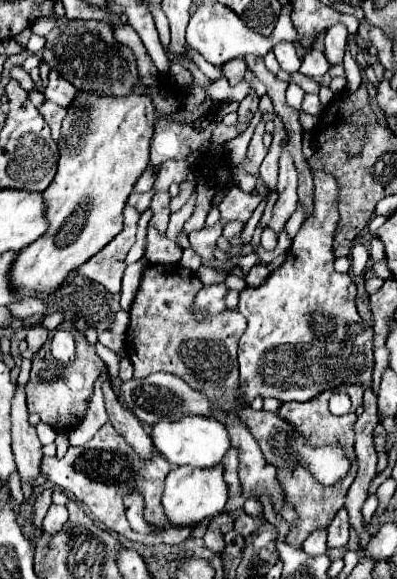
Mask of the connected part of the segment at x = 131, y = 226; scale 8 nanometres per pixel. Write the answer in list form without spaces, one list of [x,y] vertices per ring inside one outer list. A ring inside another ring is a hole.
[[[125,205],[123,215],[125,215],[125,227],[121,229],[121,233],[113,237],[111,243],[107,243],[107,247],[99,251],[99,255],[93,255],[87,263],[83,263],[83,267],[77,269],[81,275],[101,283],[111,293],[119,293],[121,289],[121,277],[125,271],[123,259],[135,243],[137,221],[141,217],[141,213],[131,205]]]

